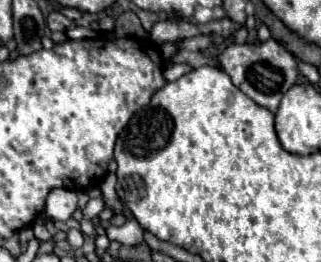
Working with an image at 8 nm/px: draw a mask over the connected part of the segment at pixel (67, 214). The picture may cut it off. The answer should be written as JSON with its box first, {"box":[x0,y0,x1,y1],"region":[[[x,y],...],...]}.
{"box":[44,189,78,221],"region":[[[52,189],[46,199],[44,213],[56,221],[68,221],[76,209],[78,209],[78,197],[74,191]]]}

